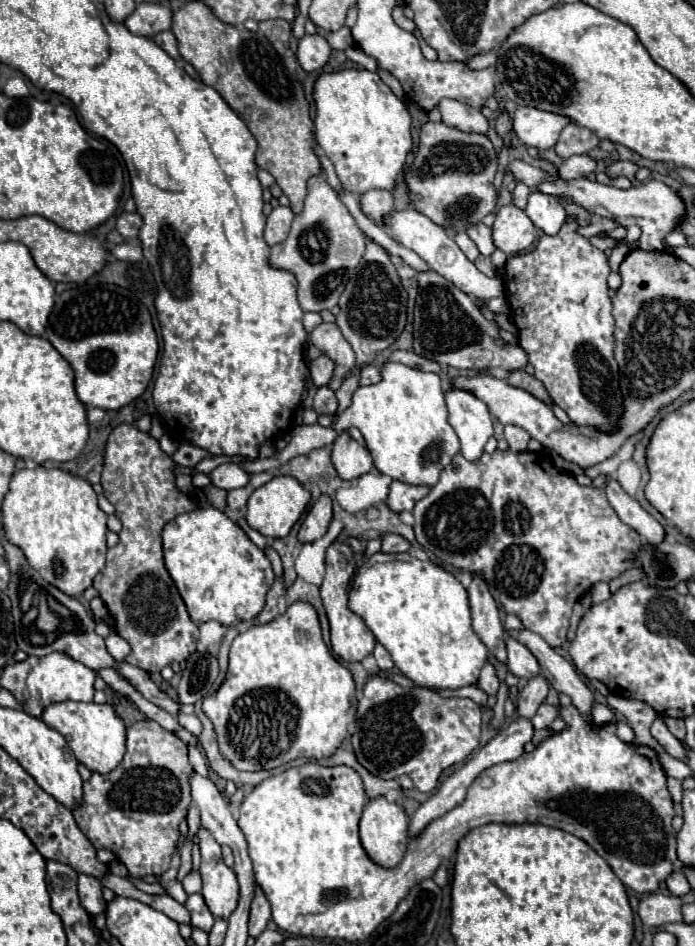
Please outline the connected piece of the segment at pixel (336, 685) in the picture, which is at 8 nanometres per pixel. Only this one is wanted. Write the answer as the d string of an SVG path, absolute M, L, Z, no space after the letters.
M297 601L271 623L239 633L231 645L229 671L215 695L203 699L203 713L211 719L221 755L237 771L261 771L281 767L297 757L327 759L347 737L347 725L355 719L355 683L347 667L339 665L323 643L315 609Z

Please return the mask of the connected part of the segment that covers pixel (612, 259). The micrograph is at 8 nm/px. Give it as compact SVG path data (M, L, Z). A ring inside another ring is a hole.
M617 244L617 246L612 250L610 257L608 258L608 263L613 272L618 271L621 262L629 252L630 248L621 244Z

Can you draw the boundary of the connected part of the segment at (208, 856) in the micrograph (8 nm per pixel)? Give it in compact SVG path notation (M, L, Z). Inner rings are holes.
M199 827L197 837L199 837L199 847L201 847L203 899L215 917L227 919L235 911L237 899L239 899L237 877L223 863L221 845L205 827Z

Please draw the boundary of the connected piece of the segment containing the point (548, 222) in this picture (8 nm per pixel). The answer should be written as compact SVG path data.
M533 191L529 195L527 203L527 217L533 221L537 229L541 229L545 235L557 235L557 231L567 221L567 211L559 203L559 199Z

